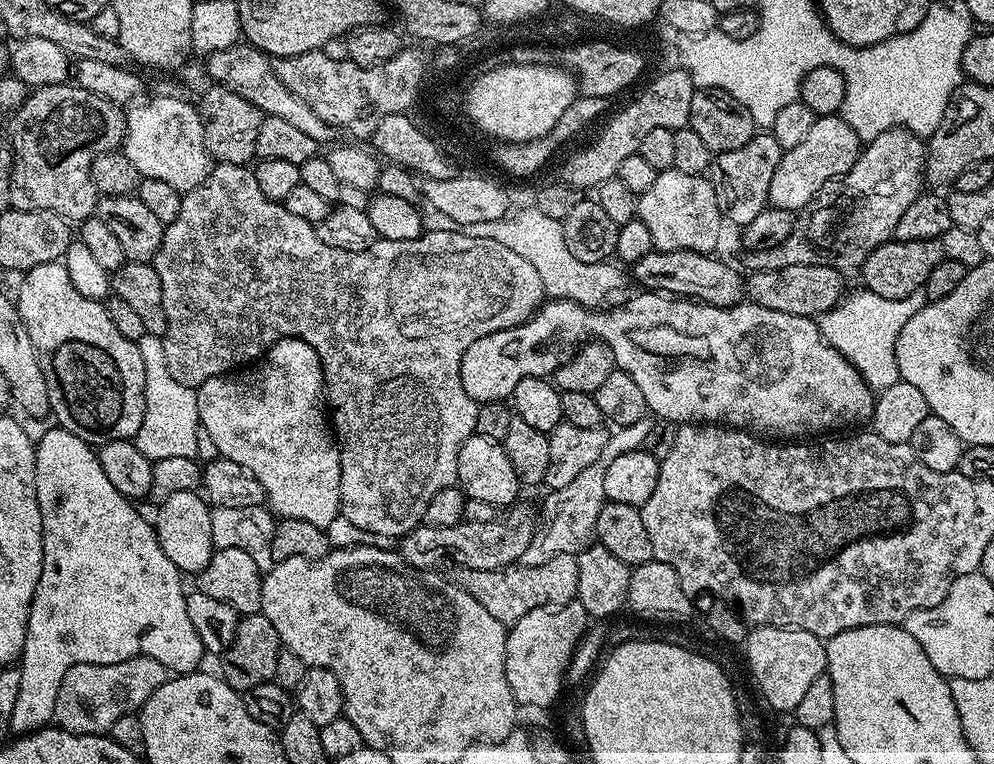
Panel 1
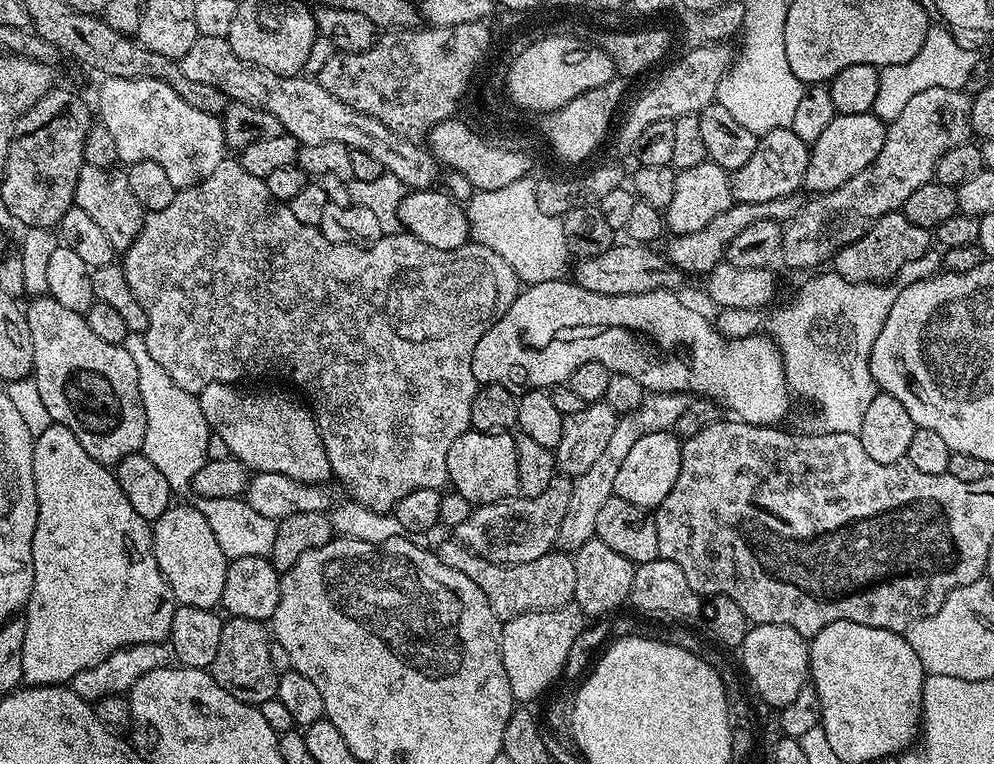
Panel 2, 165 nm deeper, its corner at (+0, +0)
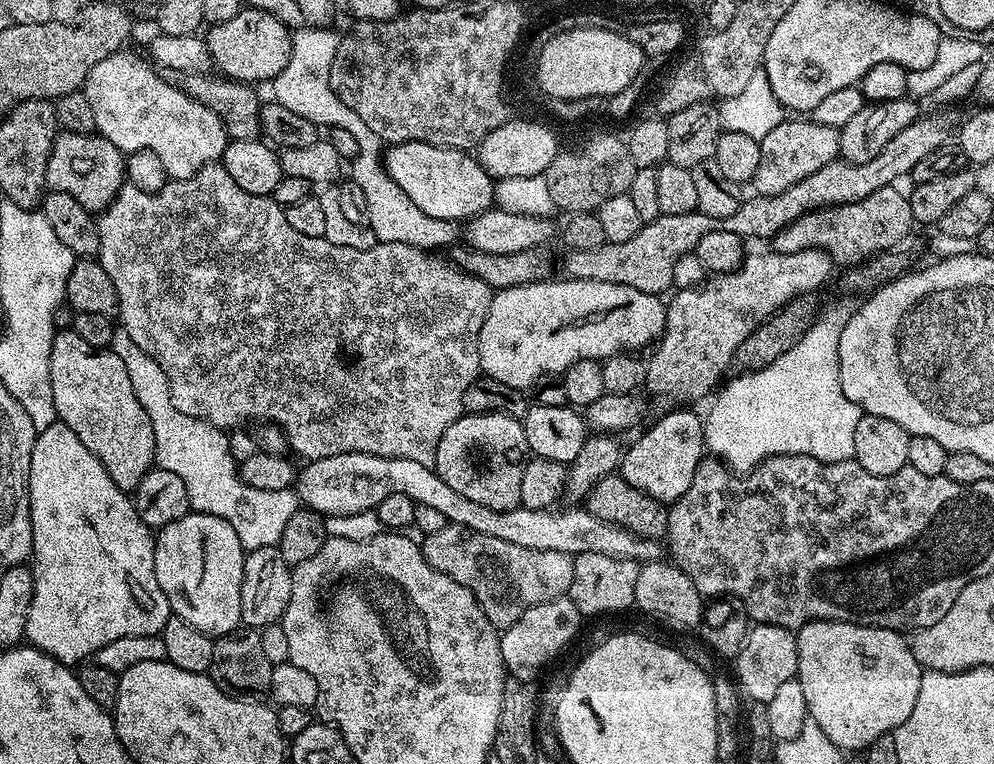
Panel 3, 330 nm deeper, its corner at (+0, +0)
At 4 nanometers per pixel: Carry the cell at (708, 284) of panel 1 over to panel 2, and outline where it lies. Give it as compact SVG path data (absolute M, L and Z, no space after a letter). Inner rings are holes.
M631 242L623 243L613 243L610 250L597 256L577 259L574 264L574 272L576 268L574 283L594 294L606 294L607 296L679 289L680 279L682 279L680 269L673 268L661 253L659 256L655 252L657 250L655 247Z

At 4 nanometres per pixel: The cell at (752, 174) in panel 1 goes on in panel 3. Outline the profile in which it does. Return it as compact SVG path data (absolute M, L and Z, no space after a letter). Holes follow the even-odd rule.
M786 118L766 138L760 140L760 153L758 154L758 170L750 181L751 187L759 195L769 196L779 194L794 186L794 182L802 182L814 170L826 166L826 162L840 156L840 130L830 126L822 126L810 118Z

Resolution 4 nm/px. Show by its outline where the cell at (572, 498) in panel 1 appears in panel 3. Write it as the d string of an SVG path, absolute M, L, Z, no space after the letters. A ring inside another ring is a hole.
M821 248L798 250L798 254L765 250L757 256L745 255L739 268L732 272L713 275L705 279L699 287L673 291L672 301L670 299L667 301L664 313L664 335L655 345L656 353L646 360L647 391L652 391L656 396L665 396L668 400L702 399L708 391L711 393L725 379L724 371L729 371L733 367L735 351L746 338L750 337L751 332L797 296L815 293L817 291L815 288L820 288L827 282L832 268L834 269L832 257Z

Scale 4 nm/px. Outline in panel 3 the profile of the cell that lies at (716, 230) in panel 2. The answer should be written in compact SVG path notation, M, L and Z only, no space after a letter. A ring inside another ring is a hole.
M921 114L917 120L910 122L906 130L902 130L890 143L881 150L870 162L850 162L837 158L826 162L819 170L814 170L802 182L794 182L779 194L741 199L738 210L730 214L730 218L710 218L710 214L694 211L690 214L666 214L657 220L641 223L638 234L626 242L605 242L598 250L568 250L564 256L563 275L570 280L589 280L590 282L614 282L622 286L634 286L634 290L642 290L651 296L660 296L673 287L674 266L678 258L695 253L699 240L710 234L710 230L730 230L741 238L753 236L756 240L771 241L790 222L802 218L802 214L813 212L819 208L832 208L835 204L862 202L862 198L870 198L874 190L895 185L896 180L907 177L918 166L921 158L926 158L930 150L938 150L938 146L949 143L948 131L952 124L944 116L928 116Z

